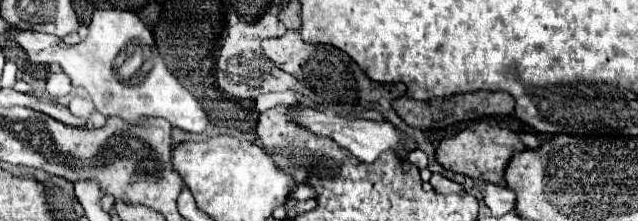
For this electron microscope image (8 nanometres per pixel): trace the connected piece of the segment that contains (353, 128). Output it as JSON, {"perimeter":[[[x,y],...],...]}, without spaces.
{"perimeter":[[[291,106],[291,116],[297,118],[305,128],[309,128],[311,132],[315,134],[321,134],[321,136],[327,136],[331,140],[335,140],[339,146],[347,148],[353,156],[357,156],[359,160],[371,164],[377,160],[379,154],[383,154],[385,150],[393,150],[393,152],[399,152],[401,146],[407,146],[407,152],[415,150],[417,144],[405,136],[401,130],[397,130],[391,122],[373,122],[373,120],[345,120],[345,118],[339,118],[335,114],[325,114],[325,112],[319,112],[319,110],[313,110],[313,108],[301,108],[301,106]]]}

